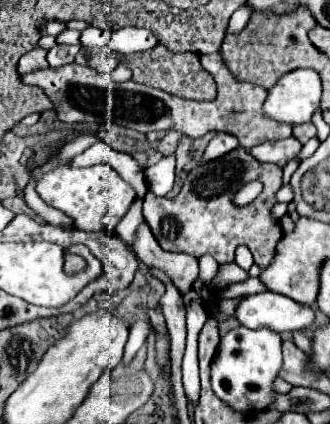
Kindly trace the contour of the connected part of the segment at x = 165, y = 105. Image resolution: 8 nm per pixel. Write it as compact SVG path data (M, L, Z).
M219 53L201 55L203 67L213 75L217 81L217 97L207 103L199 101L185 101L165 91L139 85L133 81L127 83L113 83L107 77L95 73L91 67L69 63L63 67L47 67L25 73L21 79L27 85L39 85L47 97L55 103L57 117L65 123L117 123L139 133L149 131L169 131L175 129L187 137L203 137L209 131L227 131L233 133L241 147L251 149L267 139L285 139L291 137L292 125L287 126L269 117L263 117L262 106L267 97L267 90L252 83L233 81L227 65L219 57Z

